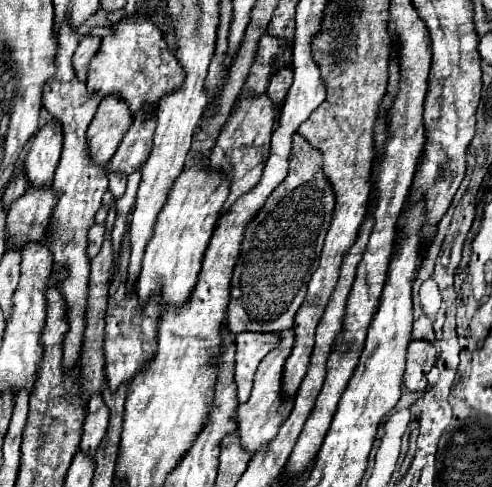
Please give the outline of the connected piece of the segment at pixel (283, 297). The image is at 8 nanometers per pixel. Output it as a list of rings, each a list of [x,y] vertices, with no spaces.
[[[302,135],[292,137],[292,153],[288,157],[288,177],[280,183],[260,209],[256,217],[246,225],[242,249],[234,267],[232,277],[232,291],[230,291],[230,305],[228,305],[228,329],[232,333],[242,331],[284,331],[290,329],[294,323],[294,315],[304,301],[306,285],[316,271],[320,251],[324,245],[324,229],[328,231],[332,209],[334,209],[334,191],[322,173],[322,153],[314,149]]]

